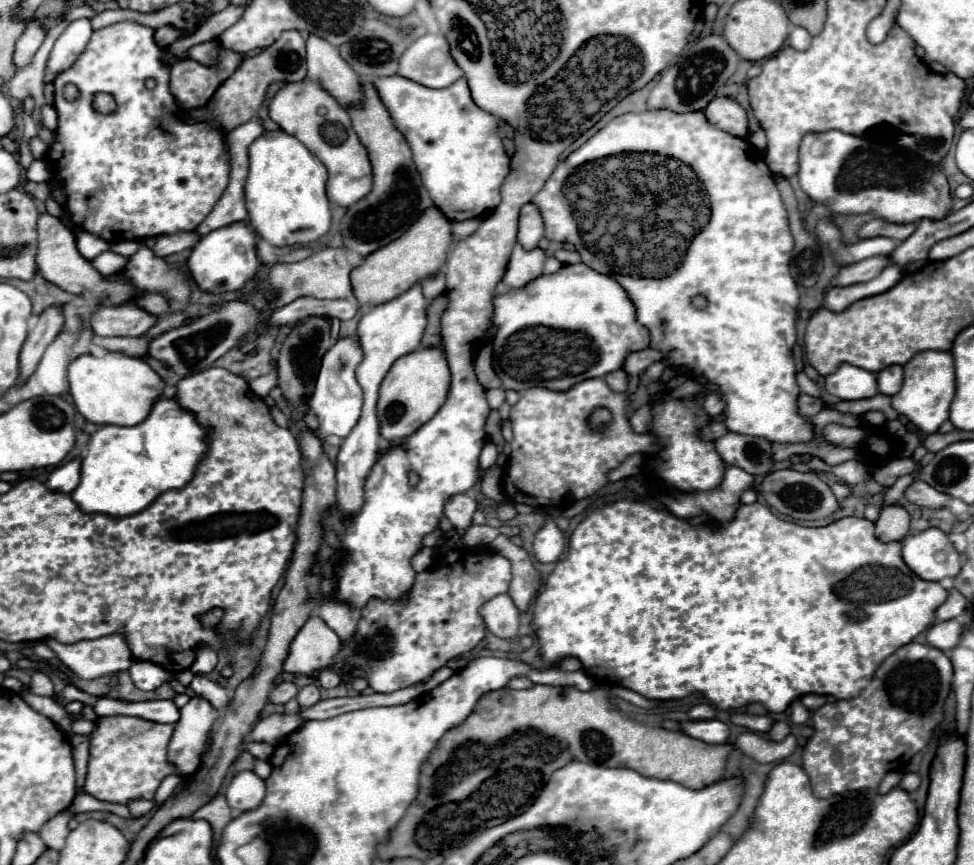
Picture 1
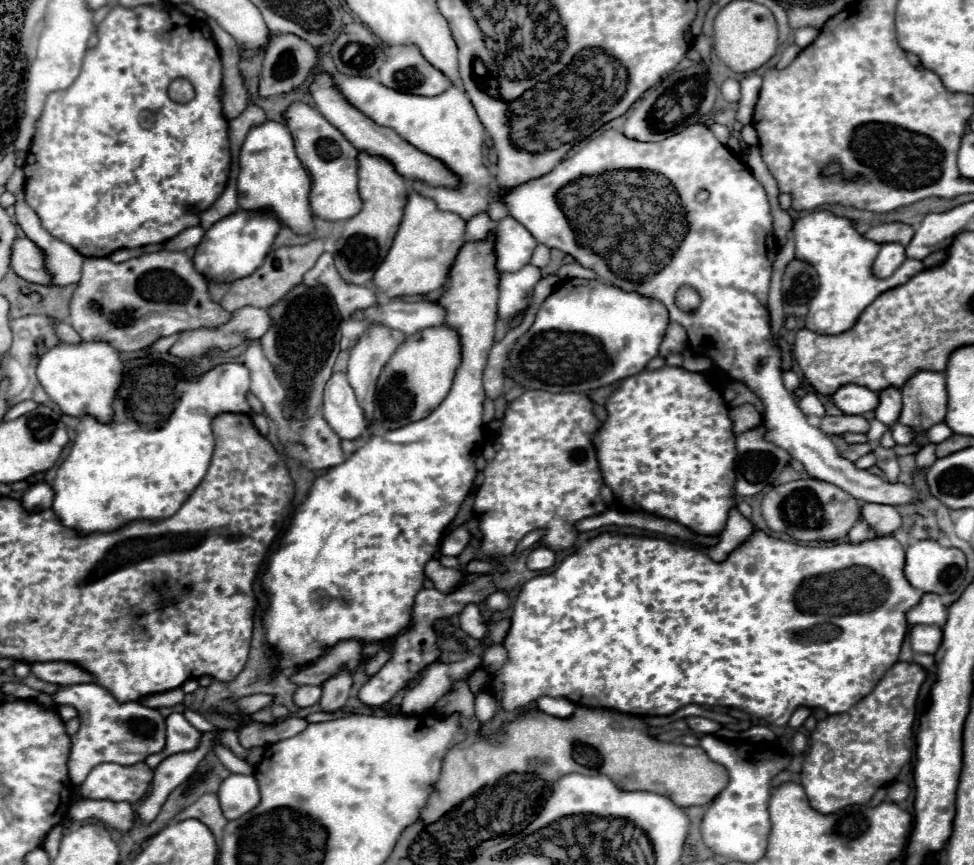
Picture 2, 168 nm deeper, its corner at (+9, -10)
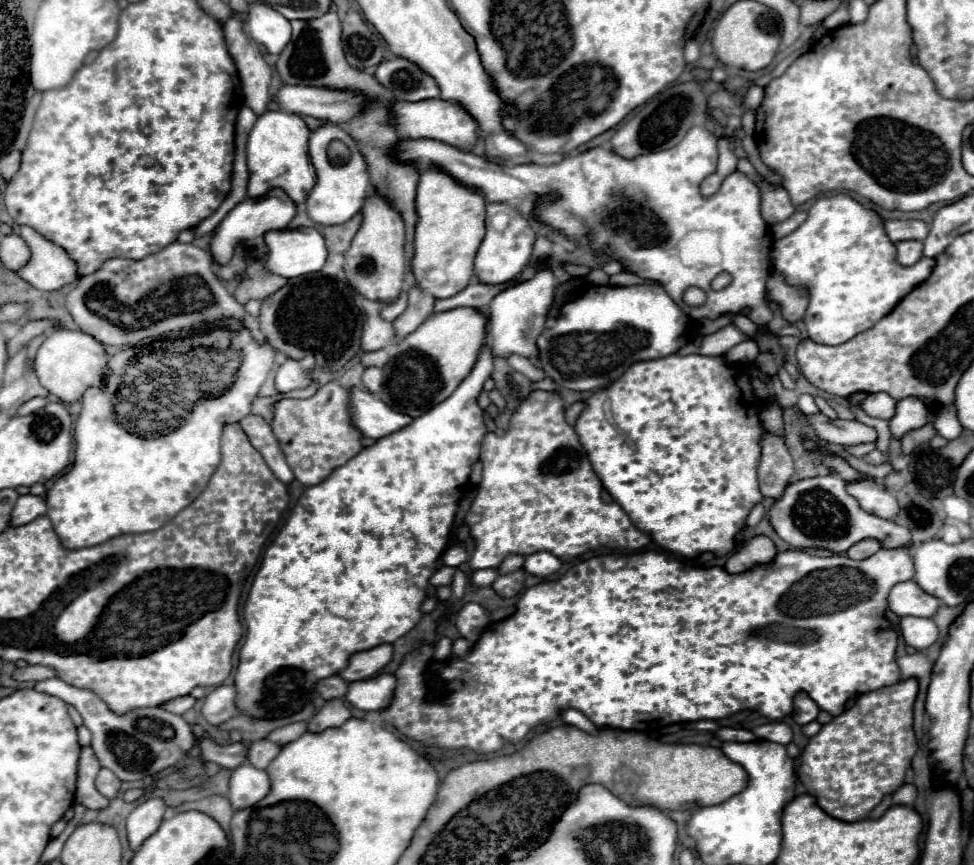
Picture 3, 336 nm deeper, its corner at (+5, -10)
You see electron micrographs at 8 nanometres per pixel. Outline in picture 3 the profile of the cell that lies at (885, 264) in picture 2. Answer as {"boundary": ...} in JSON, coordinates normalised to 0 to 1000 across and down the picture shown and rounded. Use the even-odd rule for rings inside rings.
{"boundary":[[[928,277],[928,280],[922,280],[920,282],[922,287],[922,303],[928,305],[928,308],[936,308],[940,305],[949,294],[949,282],[947,280],[940,280],[940,277]]]}

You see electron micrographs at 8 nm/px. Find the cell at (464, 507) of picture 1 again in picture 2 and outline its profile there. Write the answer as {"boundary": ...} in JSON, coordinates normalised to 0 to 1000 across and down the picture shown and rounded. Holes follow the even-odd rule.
{"boundary":[[[476,608],[464,613],[454,624],[454,640],[458,640],[458,643],[470,643],[476,636],[476,631],[480,629],[480,624],[483,624],[483,617],[480,617],[480,613]]]}

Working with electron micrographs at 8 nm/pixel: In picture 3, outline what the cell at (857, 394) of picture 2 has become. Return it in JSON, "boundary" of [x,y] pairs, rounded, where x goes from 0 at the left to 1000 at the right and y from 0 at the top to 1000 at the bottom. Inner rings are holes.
{"boundary":[[[908,453],[891,455],[891,460],[887,462],[885,472],[889,474],[891,481],[914,486],[920,479],[920,462],[916,458],[912,458],[912,455],[908,455]]]}

